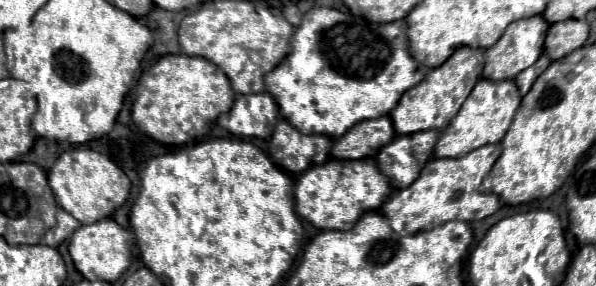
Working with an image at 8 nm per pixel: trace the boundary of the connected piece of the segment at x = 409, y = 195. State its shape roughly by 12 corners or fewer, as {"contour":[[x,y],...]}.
{"contour":[[501,144],[431,158],[399,192],[415,234],[499,210],[481,194]]}

